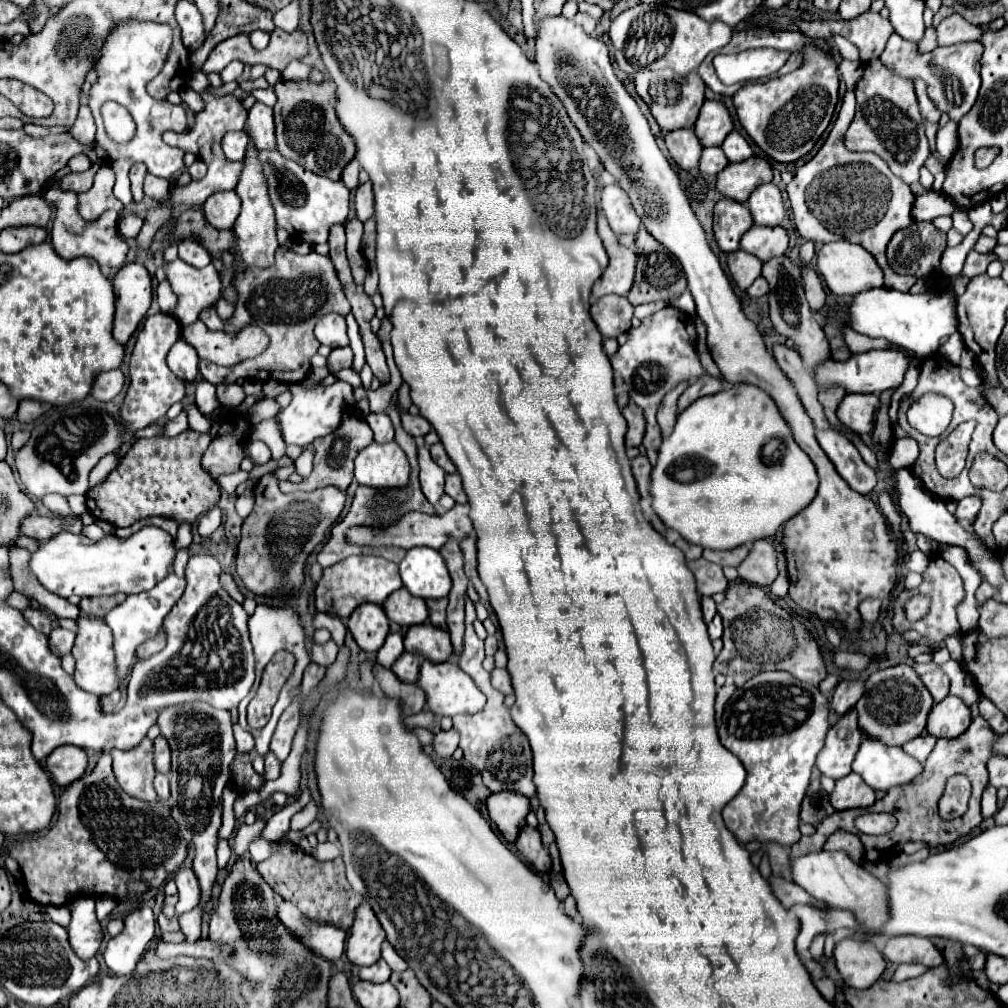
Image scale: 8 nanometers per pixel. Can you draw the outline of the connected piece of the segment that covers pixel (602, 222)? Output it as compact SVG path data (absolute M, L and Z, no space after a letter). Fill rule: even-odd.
M599 216L597 232L603 240L603 246L605 246L607 254L609 254L609 266L603 272L603 276L595 282L591 298L599 300L601 296L607 296L607 294L627 296L627 292L633 286L637 254L617 242L617 236L611 232L605 216Z

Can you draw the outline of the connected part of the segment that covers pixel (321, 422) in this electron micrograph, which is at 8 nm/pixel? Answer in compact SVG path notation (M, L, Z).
M339 380L327 388L321 388L321 386L301 388L301 384L293 384L289 386L289 390L293 392L293 400L287 408L283 408L277 414L277 422L279 422L285 444L309 446L315 438L331 434L341 422L341 410L345 410L345 404L347 406L355 404L353 386L347 386L347 382L339 382Z

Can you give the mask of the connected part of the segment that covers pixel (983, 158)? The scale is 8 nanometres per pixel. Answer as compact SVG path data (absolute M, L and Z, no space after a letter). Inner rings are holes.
M996 147L979 148L979 150L975 152L975 166L977 166L977 168L986 168L991 165L994 160L993 153L994 156L997 156L999 150Z

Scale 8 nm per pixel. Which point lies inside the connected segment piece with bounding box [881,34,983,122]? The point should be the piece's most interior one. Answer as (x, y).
(952, 73)

